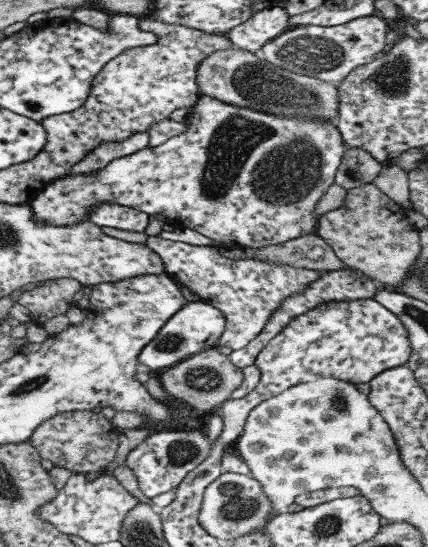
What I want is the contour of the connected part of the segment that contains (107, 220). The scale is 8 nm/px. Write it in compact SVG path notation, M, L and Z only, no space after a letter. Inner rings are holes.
M100 203L94 205L87 218L100 227L117 228L130 232L144 232L148 226L147 212L118 203Z

